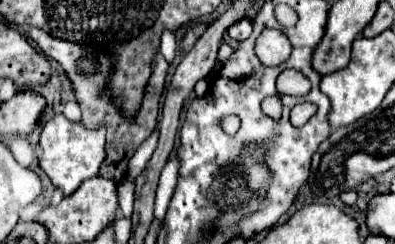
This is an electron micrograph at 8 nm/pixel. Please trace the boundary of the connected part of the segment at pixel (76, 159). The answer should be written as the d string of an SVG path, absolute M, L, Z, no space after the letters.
M56 114L44 124L40 132L38 144L40 168L50 176L54 186L62 188L64 194L70 196L84 180L94 178L98 174L100 164L104 162L104 144L106 144L104 124L100 124L100 128L86 128L82 122L70 122L64 114Z

